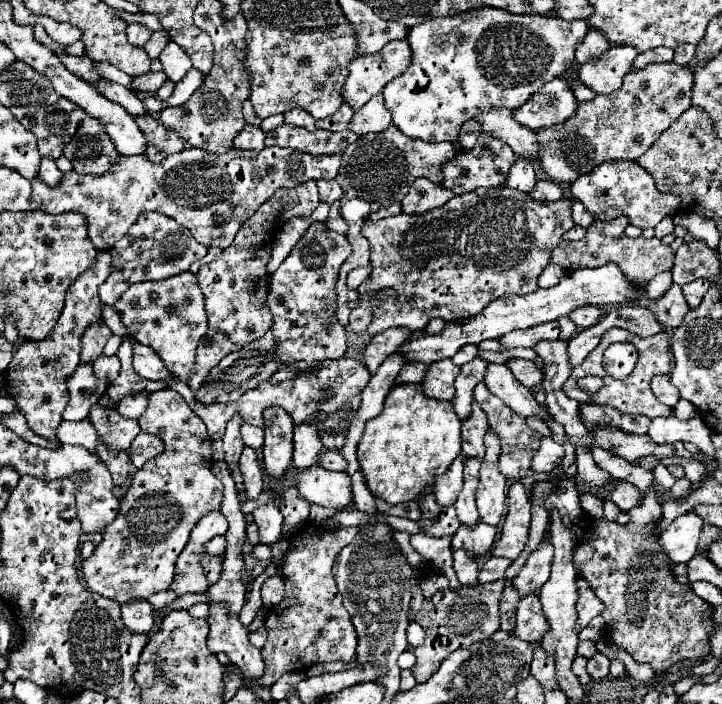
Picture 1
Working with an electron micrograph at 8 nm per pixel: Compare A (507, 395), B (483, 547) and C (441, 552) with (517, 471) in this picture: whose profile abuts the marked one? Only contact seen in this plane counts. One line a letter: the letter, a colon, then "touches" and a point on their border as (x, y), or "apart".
A: touches (503, 400)
B: apart
C: apart

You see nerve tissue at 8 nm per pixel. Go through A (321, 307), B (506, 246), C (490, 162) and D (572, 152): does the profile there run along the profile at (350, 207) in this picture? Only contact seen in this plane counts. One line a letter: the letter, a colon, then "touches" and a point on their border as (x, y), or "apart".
A: touches (337, 280)
B: touches (366, 240)
C: touches (442, 165)
D: apart

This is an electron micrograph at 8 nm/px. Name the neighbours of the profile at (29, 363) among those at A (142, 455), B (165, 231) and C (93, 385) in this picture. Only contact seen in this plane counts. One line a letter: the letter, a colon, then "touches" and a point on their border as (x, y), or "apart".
A: apart
B: touches (106, 278)
C: touches (67, 391)

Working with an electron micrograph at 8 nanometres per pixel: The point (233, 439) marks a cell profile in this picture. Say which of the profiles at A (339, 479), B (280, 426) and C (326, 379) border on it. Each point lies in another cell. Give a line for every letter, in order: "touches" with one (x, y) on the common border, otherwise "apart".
A: apart
B: apart
C: touches (229, 420)

